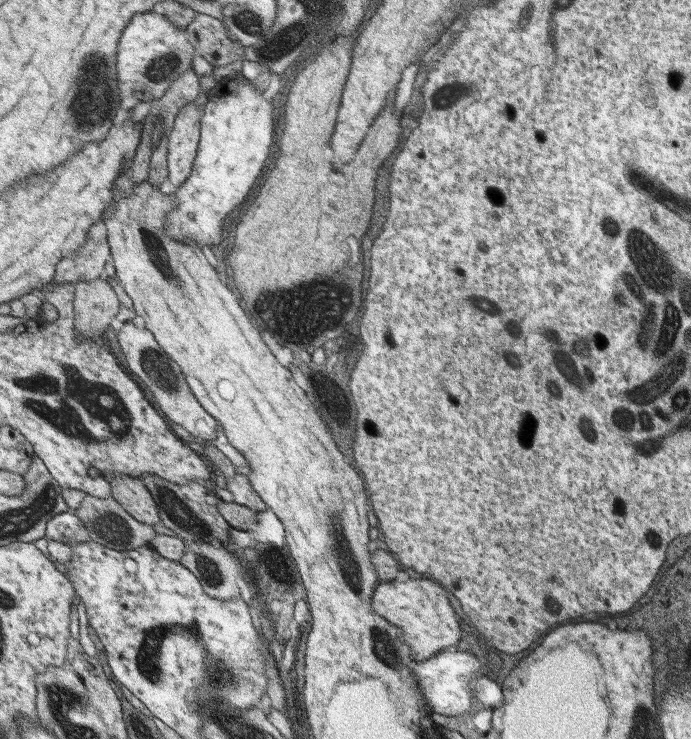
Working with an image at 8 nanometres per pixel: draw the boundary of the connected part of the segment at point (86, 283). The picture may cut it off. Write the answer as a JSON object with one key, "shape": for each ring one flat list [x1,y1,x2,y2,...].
{"shape":[[106,277,97,280,82,280,76,284,74,309,80,336,100,340,111,320,119,314,119,298]]}

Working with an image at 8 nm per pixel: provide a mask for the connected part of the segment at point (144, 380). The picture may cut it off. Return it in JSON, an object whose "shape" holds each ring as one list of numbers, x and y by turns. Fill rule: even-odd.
{"shape":[[125,323,118,331,118,340,127,362,127,368,149,390,167,421,183,428,191,436,202,438,205,441,213,441,216,437,215,428,219,426,217,420,214,420,199,406,185,383,185,379,182,378,178,364,166,355,166,352,157,344,151,332,140,324]]}

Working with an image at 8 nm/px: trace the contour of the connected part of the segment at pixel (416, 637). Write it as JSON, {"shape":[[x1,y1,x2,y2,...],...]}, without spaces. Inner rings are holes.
{"shape":[[408,579,404,582,391,580,381,582,374,589,371,608,388,623,395,625,401,633,405,644,415,654,415,660,427,660,449,646,455,646,461,638,457,616,447,600,447,590,433,584,429,579]]}

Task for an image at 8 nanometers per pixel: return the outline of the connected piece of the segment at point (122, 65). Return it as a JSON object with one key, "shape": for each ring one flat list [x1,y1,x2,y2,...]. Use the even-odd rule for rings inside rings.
{"shape":[[153,11,146,13,135,13,124,30,121,43,119,43,118,53,118,71,123,91,127,88,127,70,135,72,137,68,143,72,153,64,151,70,147,70,145,77,147,82,145,86,153,98,161,98,171,82,177,79,181,73,193,70,192,59,196,55,191,44,187,42,185,28,176,27,171,21,168,21,163,15]]}

